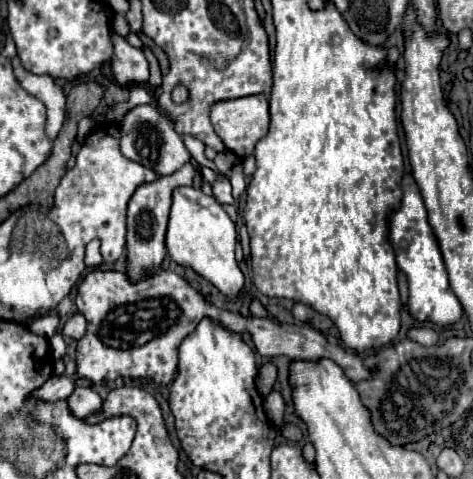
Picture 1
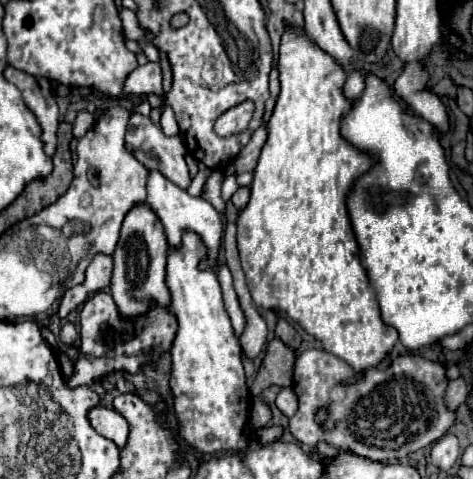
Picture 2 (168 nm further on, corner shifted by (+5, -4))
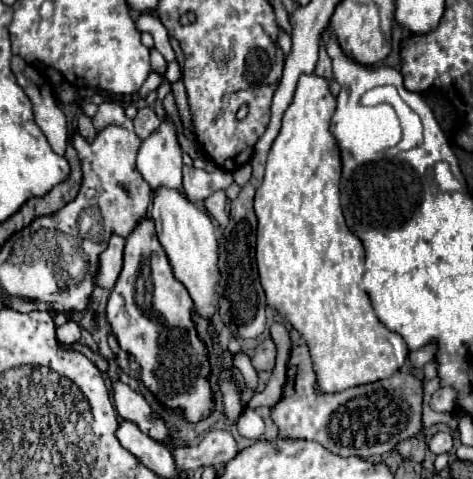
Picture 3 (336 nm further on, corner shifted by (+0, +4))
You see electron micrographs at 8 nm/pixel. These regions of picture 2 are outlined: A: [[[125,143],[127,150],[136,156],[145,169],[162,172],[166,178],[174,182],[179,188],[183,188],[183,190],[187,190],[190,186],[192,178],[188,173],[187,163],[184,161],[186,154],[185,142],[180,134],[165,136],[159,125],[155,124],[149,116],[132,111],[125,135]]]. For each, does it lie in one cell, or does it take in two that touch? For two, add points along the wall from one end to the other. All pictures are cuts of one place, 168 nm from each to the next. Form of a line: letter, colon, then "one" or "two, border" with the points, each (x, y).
A: one

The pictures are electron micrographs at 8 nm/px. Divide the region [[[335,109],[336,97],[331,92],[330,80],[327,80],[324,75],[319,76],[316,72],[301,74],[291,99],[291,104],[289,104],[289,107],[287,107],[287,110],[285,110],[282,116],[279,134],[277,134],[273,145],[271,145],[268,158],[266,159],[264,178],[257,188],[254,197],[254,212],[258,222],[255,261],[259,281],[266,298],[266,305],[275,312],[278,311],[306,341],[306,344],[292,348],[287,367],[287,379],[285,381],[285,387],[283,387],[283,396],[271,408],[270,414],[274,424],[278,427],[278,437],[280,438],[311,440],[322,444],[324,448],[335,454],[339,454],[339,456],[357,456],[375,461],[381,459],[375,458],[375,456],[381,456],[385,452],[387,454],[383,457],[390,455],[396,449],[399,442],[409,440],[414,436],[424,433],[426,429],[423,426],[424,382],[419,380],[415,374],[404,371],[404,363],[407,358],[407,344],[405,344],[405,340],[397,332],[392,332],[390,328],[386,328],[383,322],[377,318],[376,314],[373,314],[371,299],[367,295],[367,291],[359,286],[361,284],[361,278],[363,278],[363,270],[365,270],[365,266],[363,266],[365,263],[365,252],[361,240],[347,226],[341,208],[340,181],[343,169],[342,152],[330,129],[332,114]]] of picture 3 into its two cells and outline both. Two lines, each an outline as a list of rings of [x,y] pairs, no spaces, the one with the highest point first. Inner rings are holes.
[[[316,72],[312,74],[301,74],[291,99],[291,104],[289,104],[289,107],[287,107],[287,110],[285,110],[282,116],[279,134],[277,134],[273,145],[271,145],[268,158],[266,159],[264,178],[257,188],[254,197],[254,212],[258,222],[255,261],[259,281],[266,298],[266,305],[275,312],[278,311],[306,341],[306,346],[308,346],[311,358],[313,358],[315,373],[317,373],[316,387],[319,392],[325,393],[342,392],[342,390],[347,390],[347,388],[370,384],[370,382],[392,376],[392,373],[404,368],[407,358],[407,344],[405,344],[405,340],[397,332],[392,332],[390,328],[386,328],[383,322],[377,318],[376,314],[373,314],[371,299],[367,295],[367,291],[359,286],[361,284],[361,278],[363,278],[363,270],[365,270],[365,266],[363,266],[365,263],[365,252],[361,240],[347,226],[341,208],[340,181],[343,169],[342,152],[330,129],[332,114],[335,109],[336,97],[331,92],[330,80],[327,80],[324,75],[319,76]]]
[[[301,344],[292,348],[287,367],[287,379],[283,387],[283,396],[273,408],[271,417],[278,427],[280,438],[305,439],[322,444],[327,450],[339,454],[339,456],[357,456],[368,460],[377,460],[375,456],[390,455],[396,449],[399,442],[409,440],[414,436],[423,434],[426,427],[423,426],[423,384],[415,374],[399,369],[392,376],[382,380],[370,382],[347,388],[342,392],[319,392],[317,387],[317,373],[313,364],[313,358],[308,346]]]

